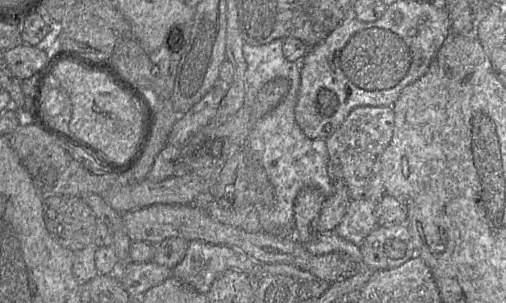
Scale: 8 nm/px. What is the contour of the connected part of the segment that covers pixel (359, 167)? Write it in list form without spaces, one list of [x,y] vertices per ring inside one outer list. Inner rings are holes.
[[[359,106],[325,139],[329,159],[341,169],[351,199],[346,214],[334,230],[358,246],[377,226],[376,206],[385,195],[380,172],[381,156],[391,141],[393,128],[394,111],[391,107]]]

